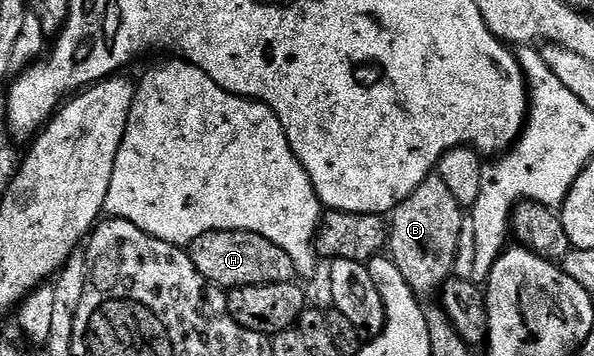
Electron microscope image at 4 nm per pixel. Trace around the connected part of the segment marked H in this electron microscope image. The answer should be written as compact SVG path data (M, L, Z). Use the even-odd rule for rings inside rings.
M235 229L208 231L189 245L188 252L196 271L200 271L204 279L208 279L223 291L268 283L288 283L294 281L296 277L288 251L276 247L272 239L264 239L264 235L248 231Z

